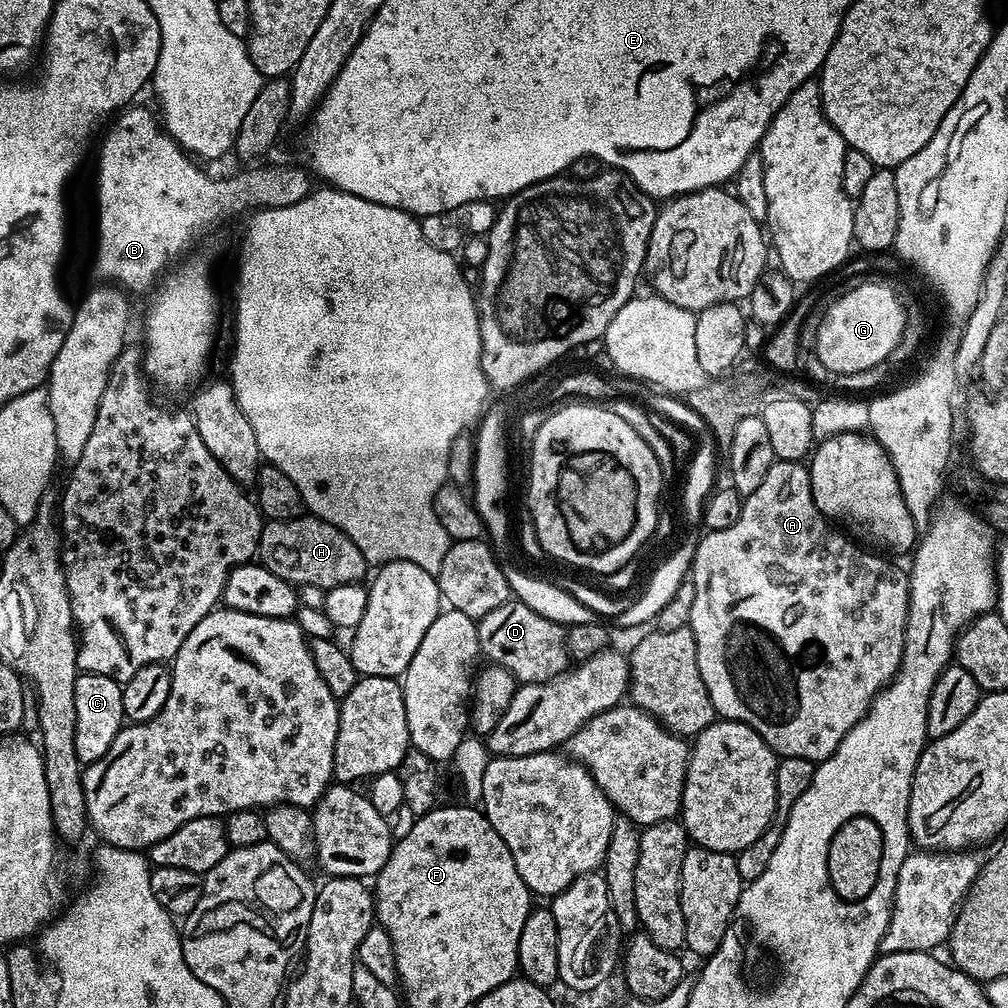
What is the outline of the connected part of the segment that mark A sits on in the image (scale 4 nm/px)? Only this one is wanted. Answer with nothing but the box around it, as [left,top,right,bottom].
[688,459,908,762]

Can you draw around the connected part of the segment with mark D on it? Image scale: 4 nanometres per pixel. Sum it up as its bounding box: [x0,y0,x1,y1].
[477,598,570,684]

